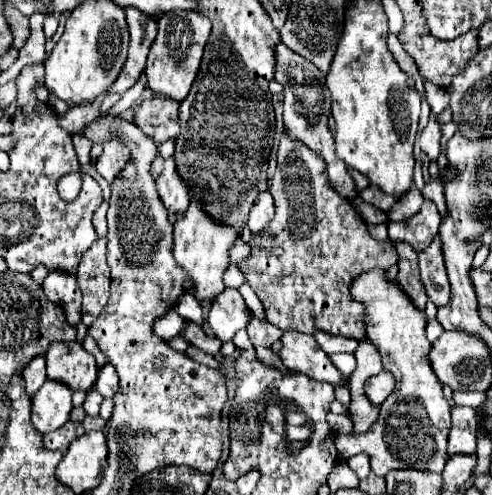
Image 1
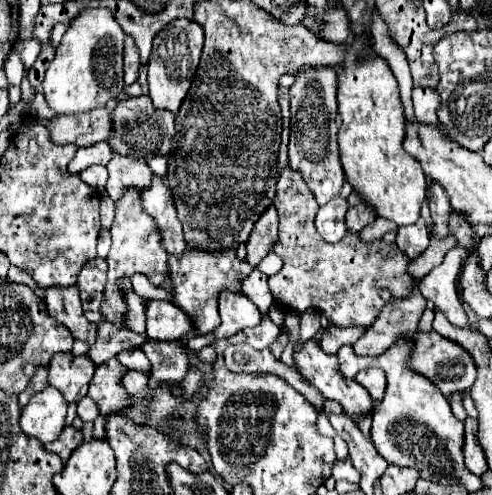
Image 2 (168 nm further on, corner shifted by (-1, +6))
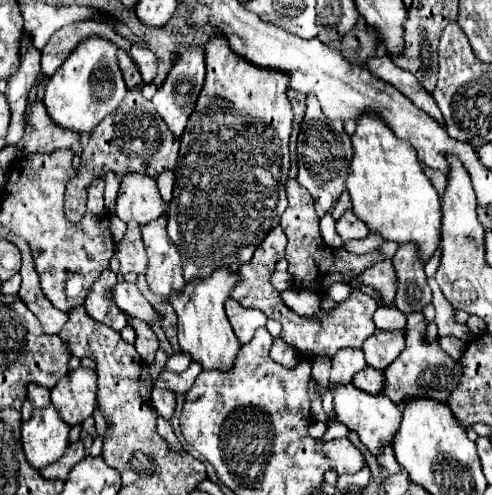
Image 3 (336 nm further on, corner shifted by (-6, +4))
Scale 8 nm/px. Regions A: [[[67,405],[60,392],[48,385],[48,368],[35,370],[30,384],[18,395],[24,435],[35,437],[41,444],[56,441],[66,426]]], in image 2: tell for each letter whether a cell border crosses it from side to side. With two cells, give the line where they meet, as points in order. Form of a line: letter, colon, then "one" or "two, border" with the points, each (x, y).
A: two, border (48, 386), (36, 392), (21, 410)

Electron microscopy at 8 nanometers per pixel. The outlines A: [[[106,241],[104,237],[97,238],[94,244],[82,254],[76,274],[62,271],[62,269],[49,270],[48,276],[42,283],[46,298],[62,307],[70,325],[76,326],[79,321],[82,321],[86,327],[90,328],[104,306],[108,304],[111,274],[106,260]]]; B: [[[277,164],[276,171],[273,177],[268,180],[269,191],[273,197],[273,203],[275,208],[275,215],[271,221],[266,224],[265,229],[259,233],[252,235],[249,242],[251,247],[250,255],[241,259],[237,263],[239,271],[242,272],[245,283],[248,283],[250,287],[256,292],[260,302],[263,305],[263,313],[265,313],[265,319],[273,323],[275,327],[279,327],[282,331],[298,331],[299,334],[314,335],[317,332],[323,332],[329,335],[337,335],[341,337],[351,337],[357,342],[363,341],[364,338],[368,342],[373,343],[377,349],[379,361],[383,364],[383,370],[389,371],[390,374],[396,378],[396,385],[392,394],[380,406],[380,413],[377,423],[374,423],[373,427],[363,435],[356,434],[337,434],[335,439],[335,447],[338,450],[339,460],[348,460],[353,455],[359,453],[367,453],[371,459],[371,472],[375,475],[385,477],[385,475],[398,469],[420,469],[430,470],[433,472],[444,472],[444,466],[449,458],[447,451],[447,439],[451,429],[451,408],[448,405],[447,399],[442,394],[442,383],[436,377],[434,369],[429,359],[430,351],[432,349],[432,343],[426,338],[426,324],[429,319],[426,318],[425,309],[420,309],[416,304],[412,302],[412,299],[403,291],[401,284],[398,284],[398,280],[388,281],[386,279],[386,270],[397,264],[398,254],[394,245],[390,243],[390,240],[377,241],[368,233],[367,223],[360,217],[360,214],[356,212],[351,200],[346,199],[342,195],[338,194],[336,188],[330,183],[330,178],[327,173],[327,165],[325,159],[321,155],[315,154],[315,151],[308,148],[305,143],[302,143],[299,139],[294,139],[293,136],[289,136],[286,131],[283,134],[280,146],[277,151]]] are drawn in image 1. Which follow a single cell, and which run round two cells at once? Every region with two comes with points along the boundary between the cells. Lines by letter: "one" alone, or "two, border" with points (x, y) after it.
A: two, border (76, 274), (77, 285), (81, 292), (81, 320)
B: two, border (385, 270), (375, 267), (361, 272), (349, 287), (350, 297), (361, 304), (365, 337)

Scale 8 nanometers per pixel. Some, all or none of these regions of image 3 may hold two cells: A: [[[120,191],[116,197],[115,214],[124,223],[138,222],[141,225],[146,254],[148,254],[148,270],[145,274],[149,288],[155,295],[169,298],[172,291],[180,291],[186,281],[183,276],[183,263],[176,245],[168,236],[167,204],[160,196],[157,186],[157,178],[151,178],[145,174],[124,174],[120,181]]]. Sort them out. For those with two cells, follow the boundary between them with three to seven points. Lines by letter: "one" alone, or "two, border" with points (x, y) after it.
A: two, border (166, 212), (153, 219), (141, 226)

